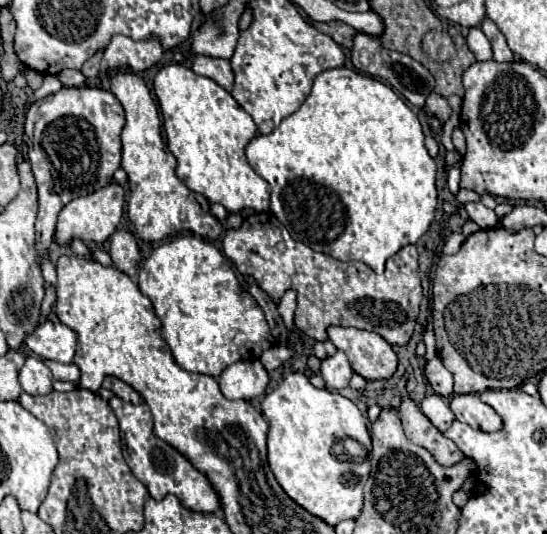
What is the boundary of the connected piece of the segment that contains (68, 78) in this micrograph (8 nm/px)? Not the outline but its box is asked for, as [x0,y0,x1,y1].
[57,69,85,87]

